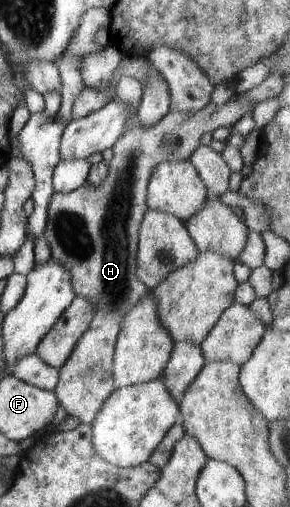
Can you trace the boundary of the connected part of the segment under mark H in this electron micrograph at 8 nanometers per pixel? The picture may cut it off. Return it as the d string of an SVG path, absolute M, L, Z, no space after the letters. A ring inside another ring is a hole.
M236 95L226 104L211 101L195 114L171 111L151 126L145 126L138 117L132 122L133 128L113 146L107 178L99 186L87 186L88 179L73 192L56 191L51 198L44 233L46 249L71 274L76 297L85 298L95 306L89 330L79 338L67 363L58 371L59 381L54 391L67 414L81 424L93 424L94 416L114 392L113 364L123 316L150 290L137 277L136 257L138 231L148 208L146 189L151 172L163 162L188 160L204 134L235 125L245 114L254 112L255 105Z

